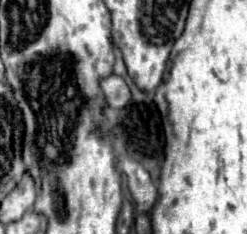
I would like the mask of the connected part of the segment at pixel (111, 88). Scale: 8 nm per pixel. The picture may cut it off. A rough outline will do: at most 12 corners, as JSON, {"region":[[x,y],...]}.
{"region":[[120,76],[102,80],[110,108],[128,104],[128,84]]}

